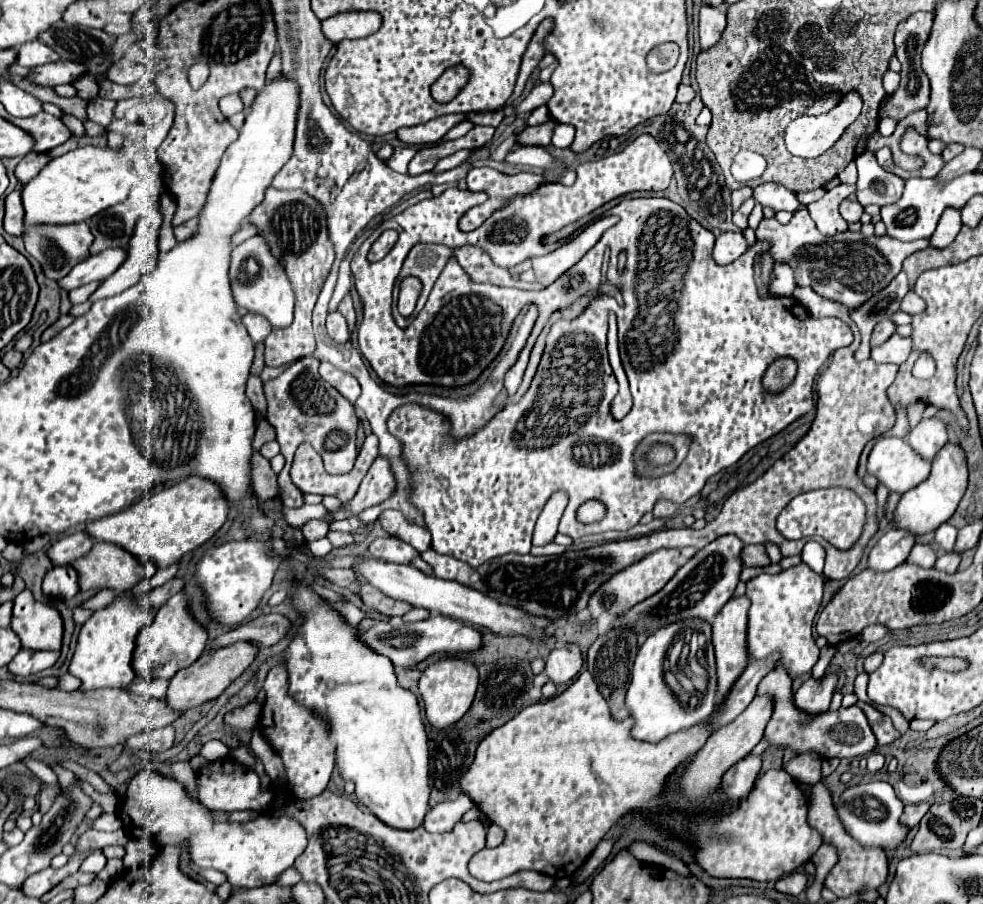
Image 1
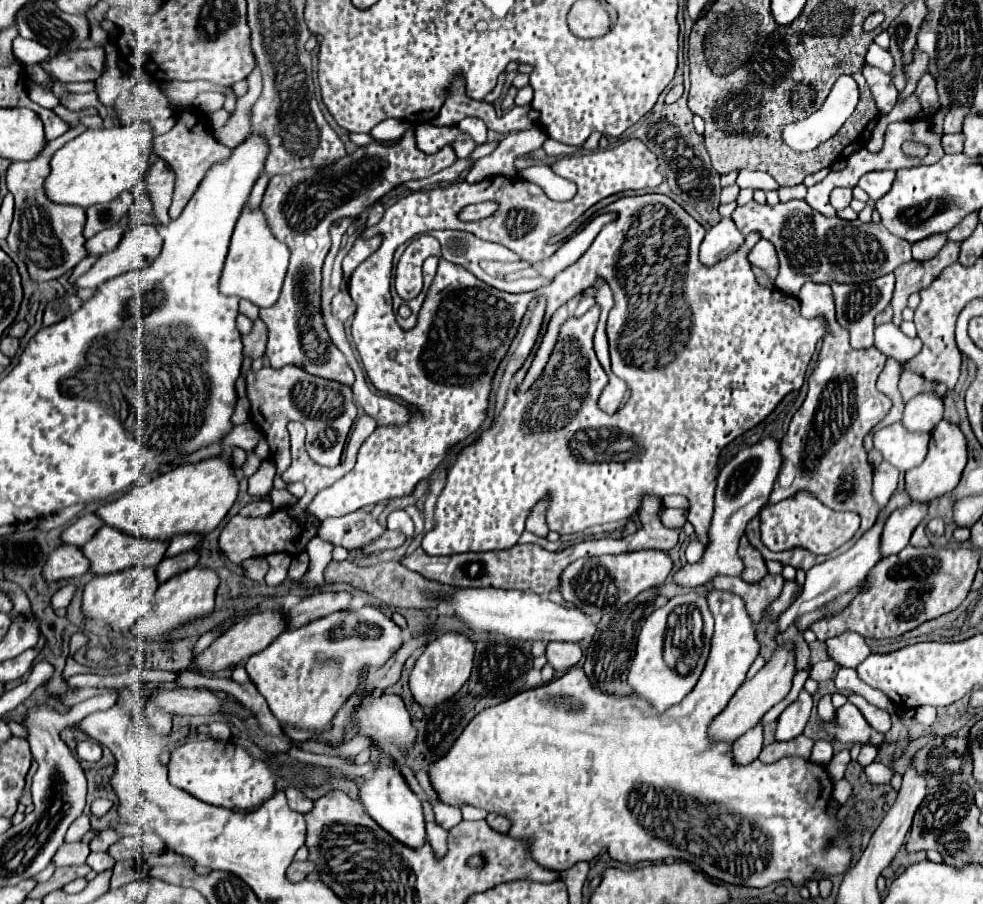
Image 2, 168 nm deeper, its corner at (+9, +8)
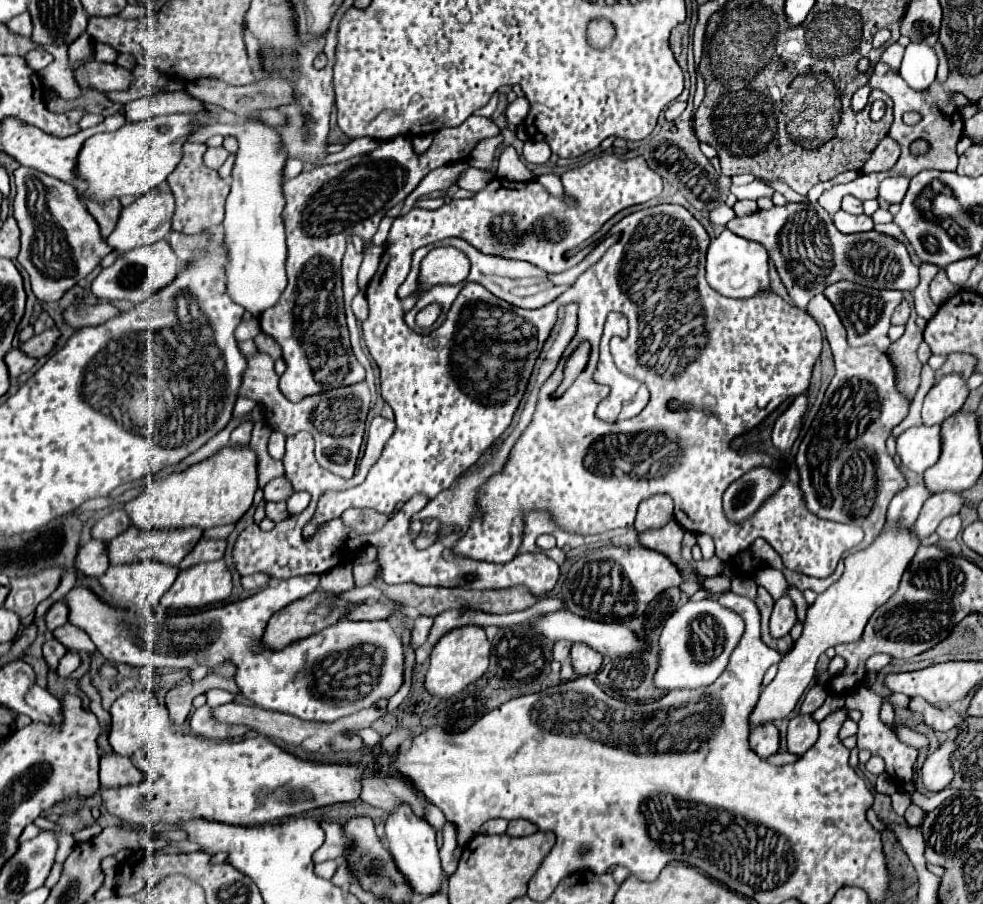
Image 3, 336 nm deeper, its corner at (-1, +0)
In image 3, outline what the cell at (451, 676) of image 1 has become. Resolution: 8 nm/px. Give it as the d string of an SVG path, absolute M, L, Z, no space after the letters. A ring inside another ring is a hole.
M464 625L446 633L430 653L430 669L426 673L426 689L430 695L452 697L460 693L466 685L474 683L488 669L490 659L490 641L482 627Z

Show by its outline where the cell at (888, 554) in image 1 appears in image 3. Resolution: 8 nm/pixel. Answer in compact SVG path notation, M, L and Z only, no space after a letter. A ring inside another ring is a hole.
M942 491L942 493L934 493L922 507L920 511L920 517L918 521L914 523L912 531L918 539L924 539L928 537L930 533L936 531L938 523L948 517L948 515L954 515L962 509L964 505L964 499L958 495L958 493L952 493L952 491Z

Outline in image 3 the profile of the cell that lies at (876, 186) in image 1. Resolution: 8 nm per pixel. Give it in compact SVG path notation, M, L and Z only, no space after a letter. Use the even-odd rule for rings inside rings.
M888 177L880 185L878 199L884 199L888 203L900 203L906 195L906 189L910 185L908 177Z

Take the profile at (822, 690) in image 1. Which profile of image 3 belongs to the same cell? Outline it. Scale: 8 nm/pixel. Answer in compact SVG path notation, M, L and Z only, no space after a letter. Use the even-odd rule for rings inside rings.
M798 715L788 725L788 751L804 755L818 741L818 723L810 715Z

